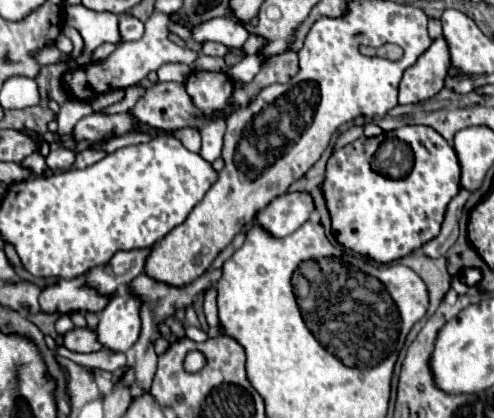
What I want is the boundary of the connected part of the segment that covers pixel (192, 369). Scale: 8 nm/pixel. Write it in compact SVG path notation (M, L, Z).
M194 350L186 355L183 368L189 374L197 374L204 367L205 363L206 359L204 355L200 351Z

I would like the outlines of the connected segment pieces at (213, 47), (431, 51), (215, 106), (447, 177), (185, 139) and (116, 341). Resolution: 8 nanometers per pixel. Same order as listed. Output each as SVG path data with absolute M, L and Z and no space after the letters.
M205 42L201 52L207 54L207 56L225 56L229 52L229 48L223 46L223 44L219 44L219 42Z
M443 38L433 40L417 64L405 70L399 84L399 104L417 104L433 98L443 88L449 64L447 42Z
M191 72L185 80L187 94L205 114L225 110L233 92L233 82L225 72Z
M403 126L391 136L407 142L415 154L415 166L405 178L391 180L373 172L371 158L381 140L363 136L331 154L321 184L337 242L375 262L399 260L433 240L449 200L459 192L459 160L441 134L425 126Z
M186 127L172 132L172 136L176 137L190 151L199 153L201 148L201 138L199 130L192 127Z
M125 288L119 290L107 308L101 312L97 326L97 340L111 352L127 352L139 338L141 300L131 296Z

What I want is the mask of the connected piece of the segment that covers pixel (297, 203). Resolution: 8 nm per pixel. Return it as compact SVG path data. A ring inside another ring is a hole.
M307 192L283 194L275 198L265 208L265 212L257 214L257 224L265 228L265 232L269 232L271 236L283 238L293 234L301 224L305 224L311 212L313 212L313 200Z

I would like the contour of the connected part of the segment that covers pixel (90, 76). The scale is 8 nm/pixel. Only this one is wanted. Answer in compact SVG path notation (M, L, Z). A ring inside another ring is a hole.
M153 14L145 22L145 34L143 34L141 40L121 42L121 44L117 44L117 50L109 58L105 58L103 62L93 62L93 64L85 64L85 66L69 70L67 74L63 74L65 88L77 100L93 100L95 96L99 96L103 92L109 92L109 90L135 86L151 70L159 70L163 64L169 64L169 62L191 64L191 62L195 62L195 58L199 56L197 52L193 52L189 48L179 48L177 44L173 44L167 38L167 26L169 24L171 24L169 14Z

